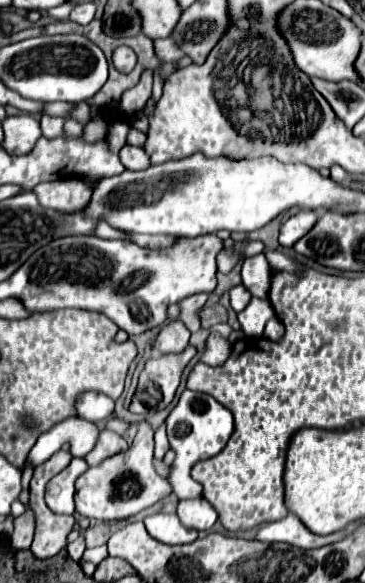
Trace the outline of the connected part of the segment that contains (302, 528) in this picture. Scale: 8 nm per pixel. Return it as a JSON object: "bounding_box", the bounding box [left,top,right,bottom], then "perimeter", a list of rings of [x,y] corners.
{"bounding_box":[256,513,346,549],"perimeter":[[[292,513],[280,521],[274,523],[264,523],[258,533],[256,533],[256,541],[264,541],[264,543],[288,543],[294,547],[302,547],[302,549],[316,549],[316,547],[324,547],[330,543],[340,541],[346,535],[346,531],[338,531],[332,535],[314,535],[310,533],[310,529],[306,529],[306,525],[302,525],[302,521],[298,521],[298,517],[294,517]]]}

